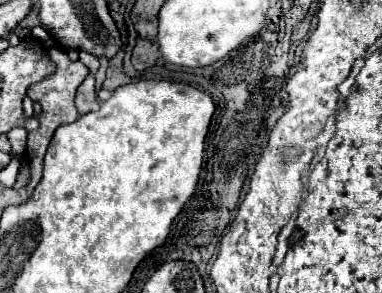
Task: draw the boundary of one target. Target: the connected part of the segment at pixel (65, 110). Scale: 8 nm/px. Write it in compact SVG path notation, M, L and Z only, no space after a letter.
M49 49L49 57L51 61L55 63L55 73L51 73L51 77L45 77L43 81L37 81L35 85L31 85L31 89L27 89L27 95L35 101L41 103L41 109L43 113L37 117L39 119L39 129L29 133L29 139L27 139L27 159L29 159L29 183L25 187L25 197L29 199L35 185L39 183L41 179L41 169L43 169L43 157L45 157L45 151L47 151L47 145L55 133L55 129L61 125L61 123L67 123L67 121L75 121L79 117L77 113L77 107L75 107L75 91L77 87L83 83L83 79L87 77L87 67L81 63L81 61L69 61L67 53L63 53L61 49Z

